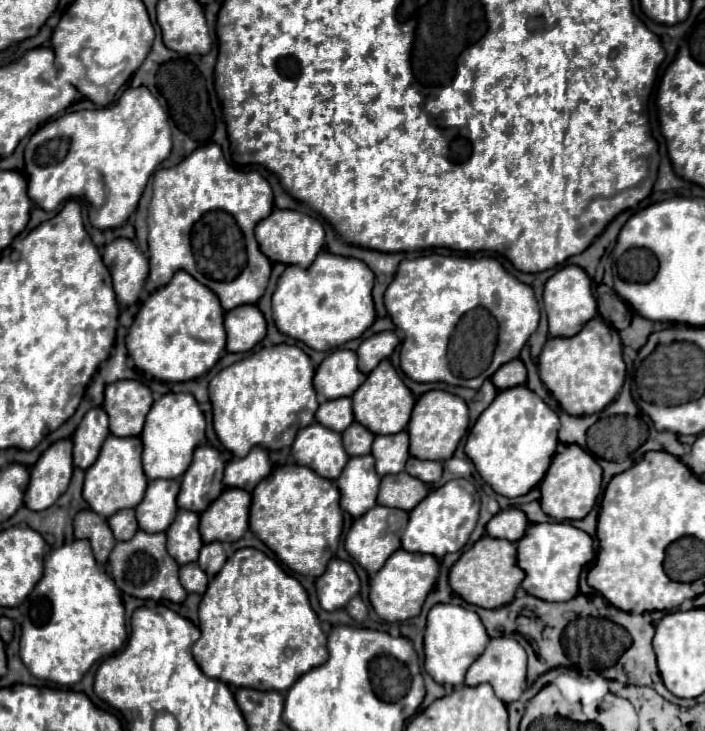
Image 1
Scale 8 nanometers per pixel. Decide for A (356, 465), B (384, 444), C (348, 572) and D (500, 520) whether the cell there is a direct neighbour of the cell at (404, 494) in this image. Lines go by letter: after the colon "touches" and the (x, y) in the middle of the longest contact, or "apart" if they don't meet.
A: touches (378, 491)
B: touches (393, 473)
C: apart
D: apart

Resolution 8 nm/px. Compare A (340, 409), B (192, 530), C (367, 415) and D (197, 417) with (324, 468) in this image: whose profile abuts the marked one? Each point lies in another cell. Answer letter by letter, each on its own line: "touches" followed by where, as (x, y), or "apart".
A: touches (328, 428)
B: apart
C: apart
D: apart

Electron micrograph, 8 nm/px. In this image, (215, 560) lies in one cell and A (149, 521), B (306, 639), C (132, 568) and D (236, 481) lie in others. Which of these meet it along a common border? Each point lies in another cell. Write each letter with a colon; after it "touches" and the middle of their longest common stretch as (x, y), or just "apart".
A: apart
B: touches (221, 568)
C: apart
D: apart

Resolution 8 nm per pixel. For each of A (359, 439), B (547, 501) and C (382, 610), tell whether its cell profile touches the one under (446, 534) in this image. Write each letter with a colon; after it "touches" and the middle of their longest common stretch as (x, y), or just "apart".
A: apart
B: apart
C: touches (421, 552)

